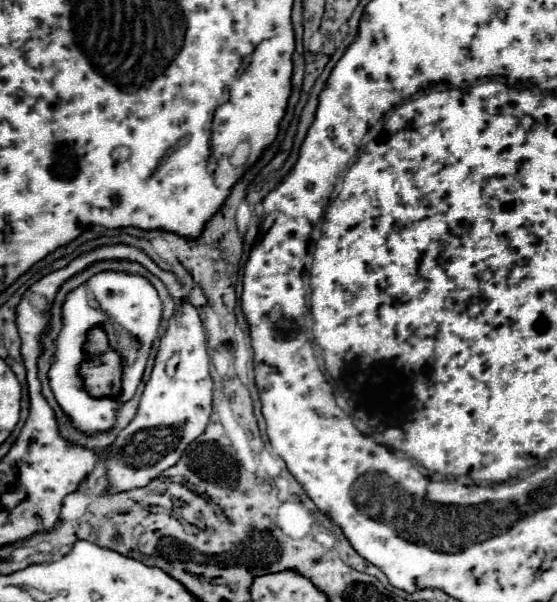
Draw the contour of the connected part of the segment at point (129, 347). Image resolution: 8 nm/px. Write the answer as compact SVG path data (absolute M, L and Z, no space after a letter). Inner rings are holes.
M100 271L66 295L62 303L62 331L54 339L56 353L48 371L48 383L58 405L72 419L78 431L102 433L102 431L110 431L116 425L118 407L124 401L132 399L132 395L136 393L136 387L142 381L142 373L144 373L152 343L158 335L160 319L162 319L162 301L158 297L158 291L142 275L124 273L124 271ZM94 325L102 325L112 341L112 347L118 353L122 353L126 375L124 375L124 391L120 395L120 401L110 397L94 399L82 389L82 381L78 375L80 361L86 359L82 345L86 341L86 331Z

